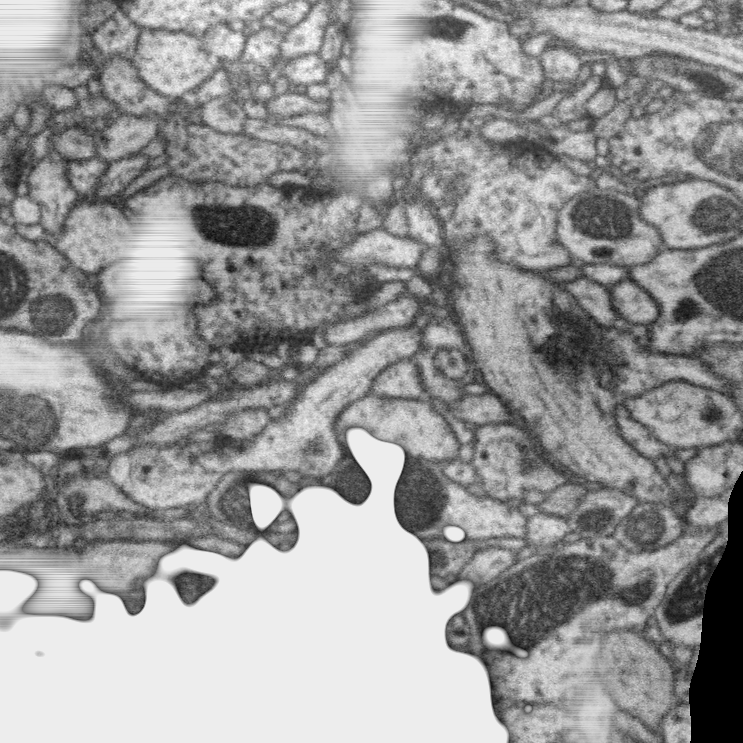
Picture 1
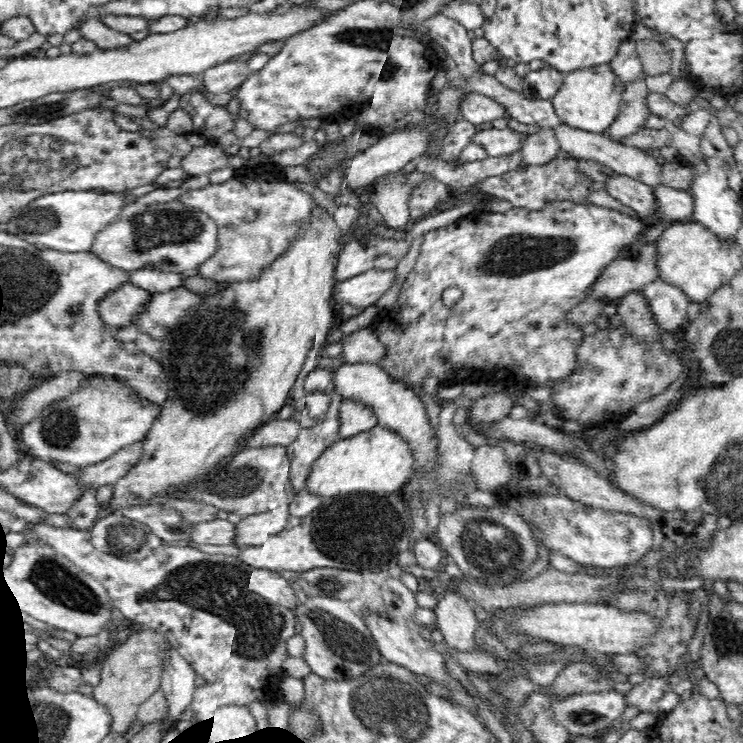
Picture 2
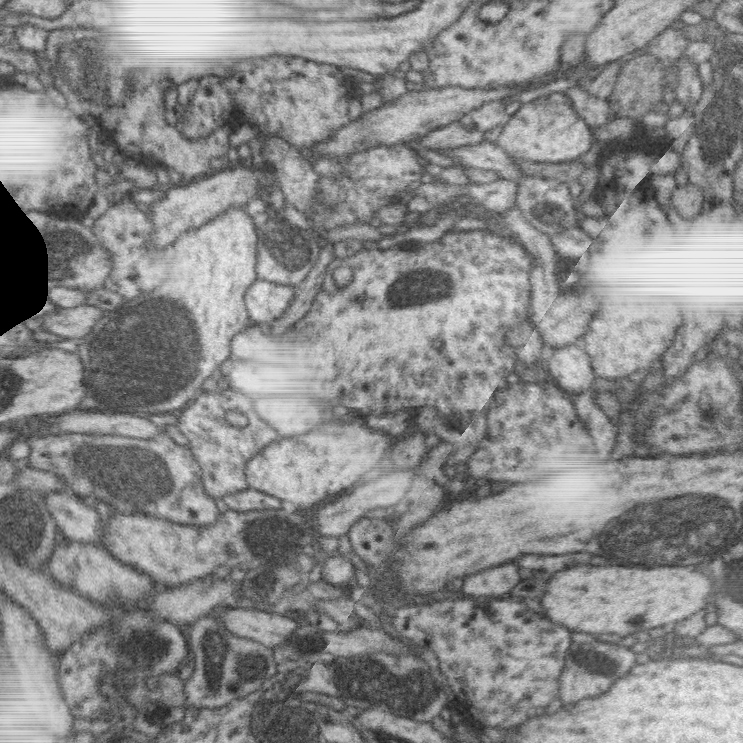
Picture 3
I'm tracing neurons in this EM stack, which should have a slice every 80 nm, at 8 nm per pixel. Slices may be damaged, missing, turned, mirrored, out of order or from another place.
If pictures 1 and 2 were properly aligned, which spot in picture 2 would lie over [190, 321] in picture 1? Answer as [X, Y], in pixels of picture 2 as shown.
[579, 352]

